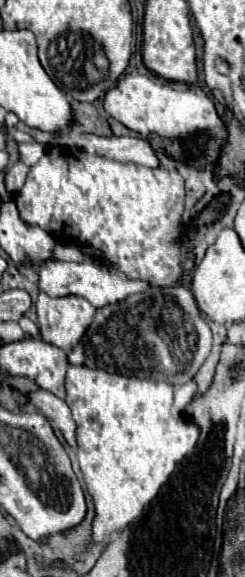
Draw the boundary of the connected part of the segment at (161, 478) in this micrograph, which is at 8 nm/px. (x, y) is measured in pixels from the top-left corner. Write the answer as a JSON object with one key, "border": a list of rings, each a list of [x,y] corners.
{"border":[[[69,365],[65,375],[65,391],[65,401],[73,411],[73,421],[77,425],[77,461],[95,501],[97,515],[93,521],[93,537],[95,541],[105,541],[111,531],[119,531],[133,523],[143,513],[145,505],[155,499],[159,489],[175,471],[177,463],[197,445],[199,427],[183,413],[173,413],[173,385],[165,381],[145,381],[85,365]]]}

